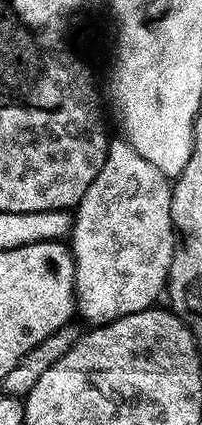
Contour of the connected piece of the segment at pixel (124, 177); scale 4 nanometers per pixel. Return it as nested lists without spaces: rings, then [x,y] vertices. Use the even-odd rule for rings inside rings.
[[[124,138],[113,139],[109,146],[109,151],[105,156],[104,167],[100,168],[96,179],[88,186],[88,191],[78,202],[73,215],[73,228],[70,231],[68,245],[74,260],[74,299],[77,315],[81,316],[90,326],[106,325],[114,322],[125,315],[135,314],[138,311],[151,309],[157,302],[156,298],[165,291],[167,276],[170,274],[172,252],[175,251],[174,229],[171,226],[171,192],[172,184],[166,174],[160,172],[154,164],[144,159],[142,154],[138,153],[134,146]]]

